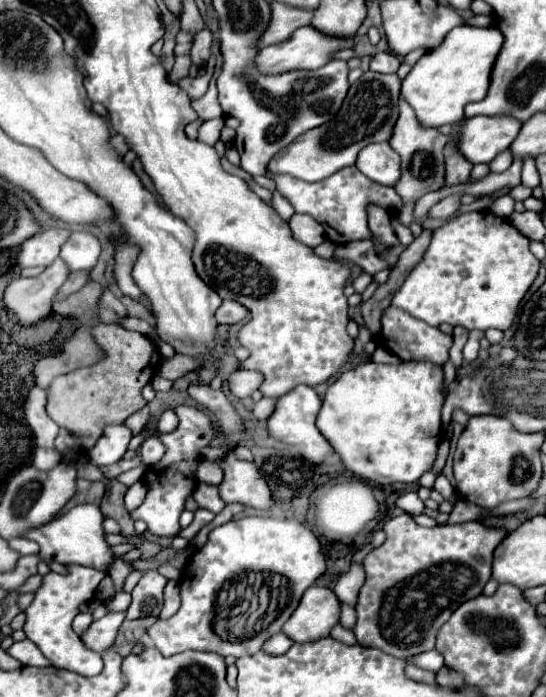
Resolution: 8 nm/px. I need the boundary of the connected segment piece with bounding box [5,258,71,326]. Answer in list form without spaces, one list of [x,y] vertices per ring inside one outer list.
[[[57,258],[37,278],[15,278],[5,290],[5,306],[17,314],[21,324],[35,324],[51,314],[51,300],[69,274],[67,264]]]

